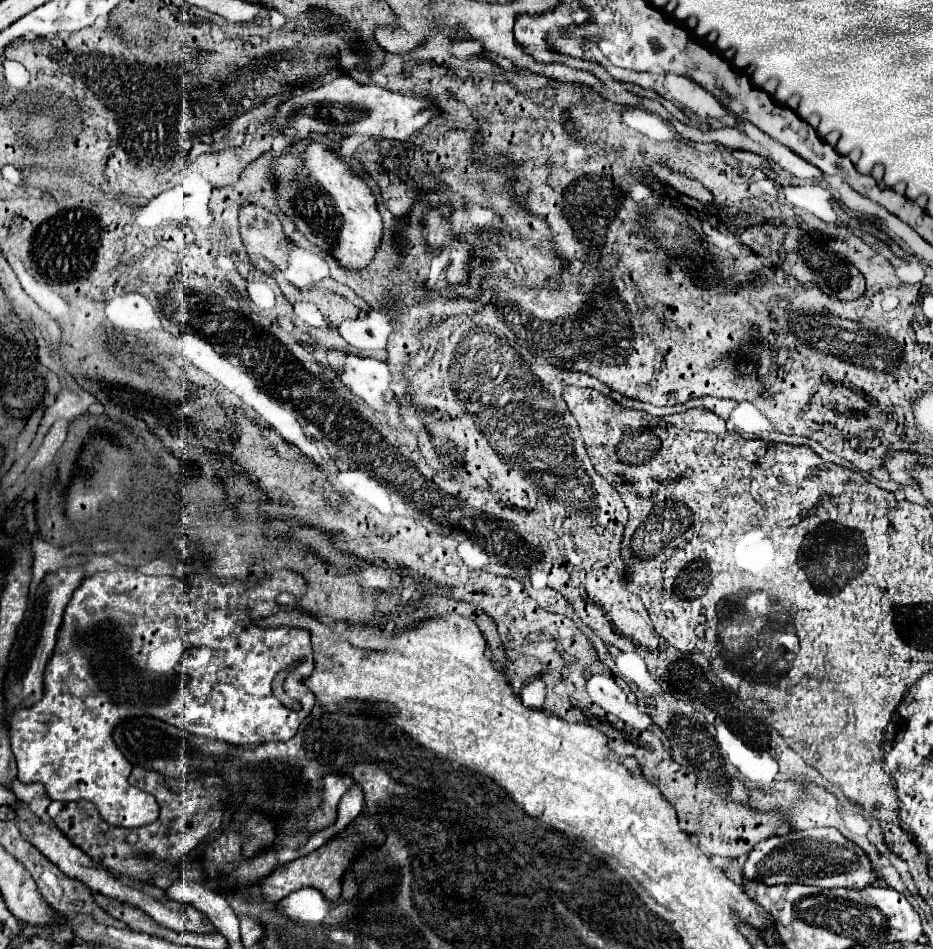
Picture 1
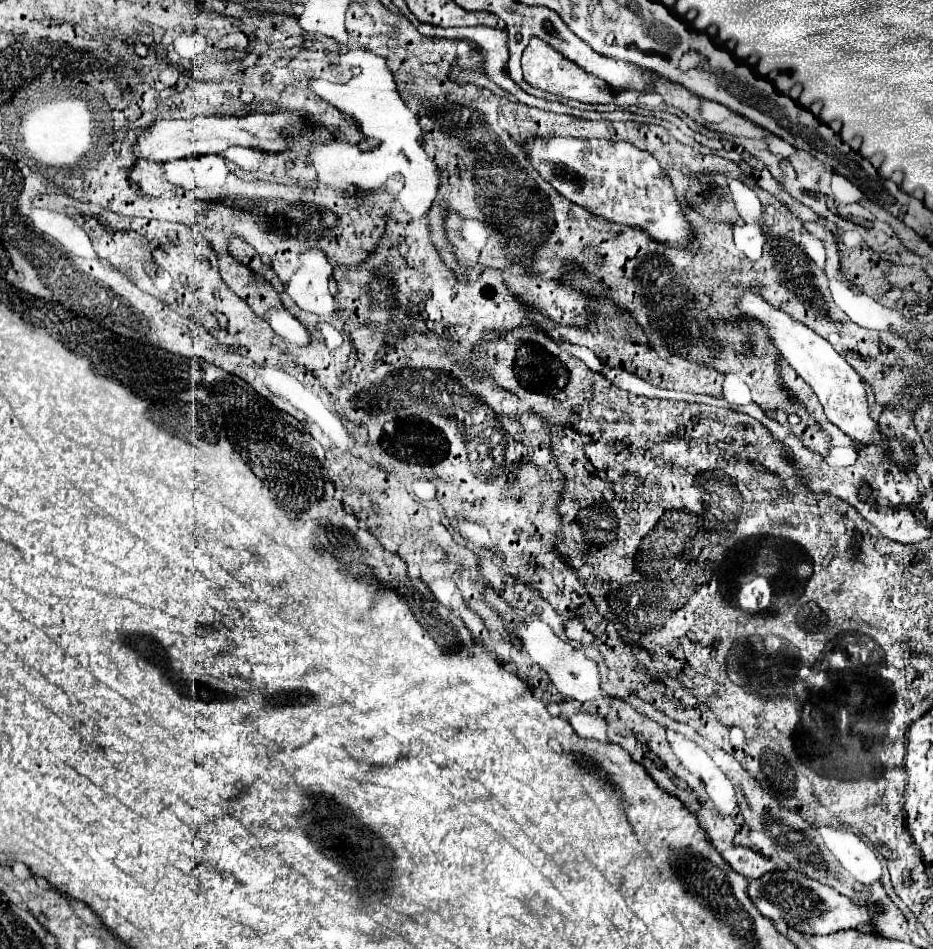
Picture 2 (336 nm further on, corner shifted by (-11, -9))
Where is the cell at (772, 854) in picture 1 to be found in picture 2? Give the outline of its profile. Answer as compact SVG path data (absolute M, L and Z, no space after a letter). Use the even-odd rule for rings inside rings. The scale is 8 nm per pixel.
M745 846L729 848L729 850L725 850L721 856L727 860L727 864L729 864L737 874L741 874L741 876L745 876L745 878L761 878L761 876L767 874L767 872L775 874L775 872L785 870L785 868L779 868L773 860L769 860L769 858L761 856L759 852L755 852L755 850L751 850L751 848L745 848Z

